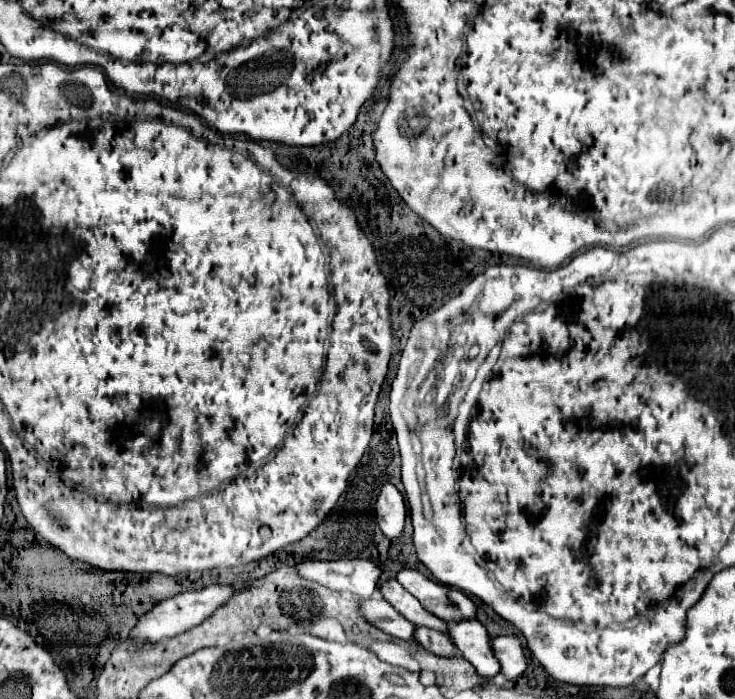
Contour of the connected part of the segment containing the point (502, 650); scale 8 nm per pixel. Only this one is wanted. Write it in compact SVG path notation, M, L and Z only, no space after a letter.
M497 636L491 640L491 648L495 652L495 658L499 658L501 676L505 676L507 680L515 680L525 672L527 658L523 654L521 642L515 636Z

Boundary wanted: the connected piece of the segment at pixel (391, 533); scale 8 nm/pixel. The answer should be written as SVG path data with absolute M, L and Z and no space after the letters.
M391 482L383 484L375 502L375 518L381 532L387 538L399 538L405 526L405 516L407 516L407 508L401 492Z

